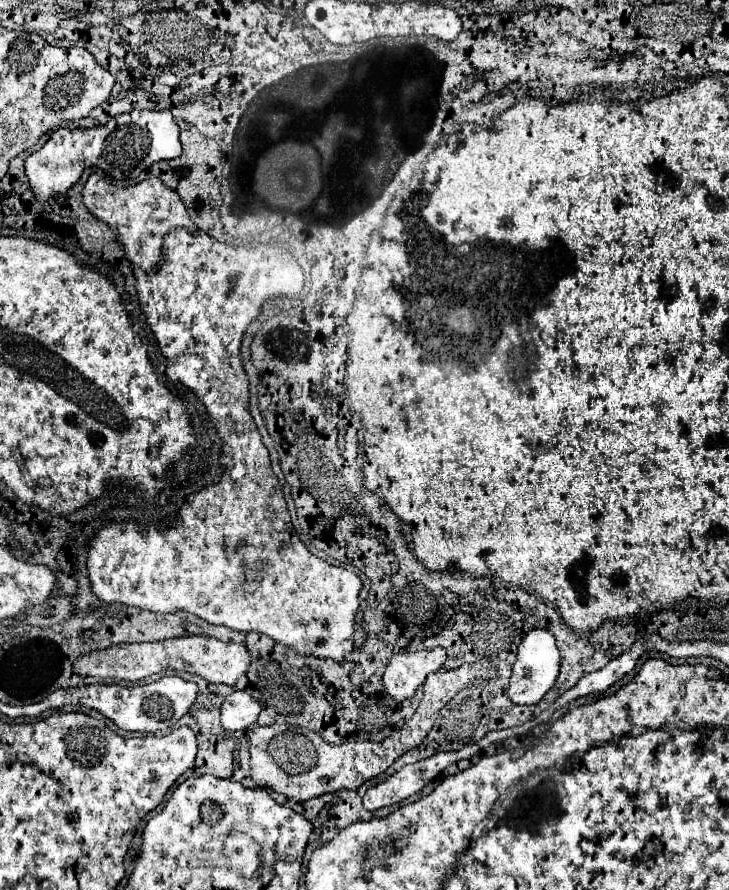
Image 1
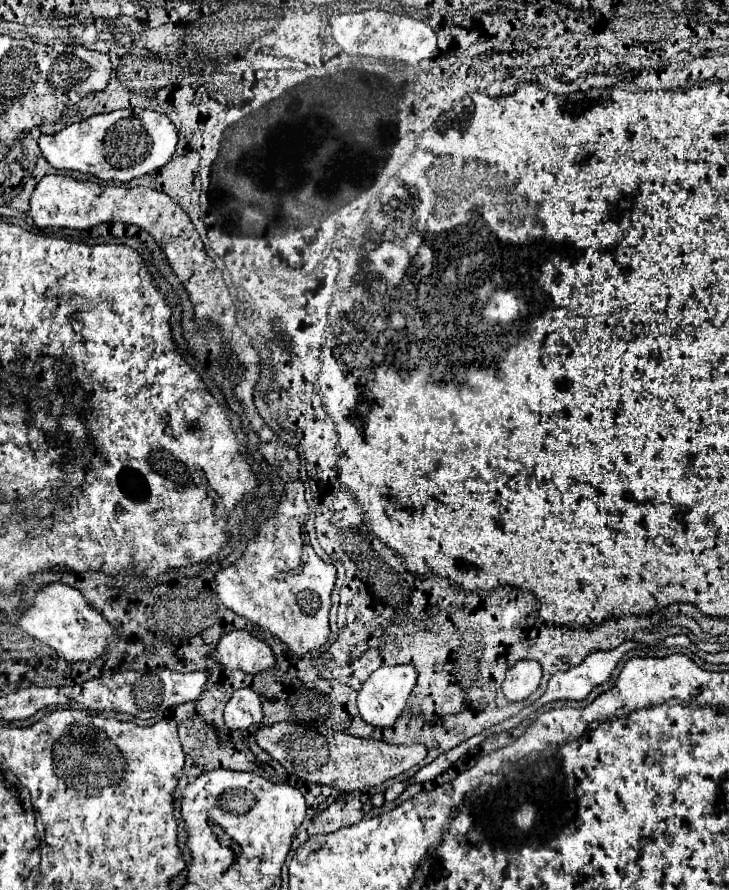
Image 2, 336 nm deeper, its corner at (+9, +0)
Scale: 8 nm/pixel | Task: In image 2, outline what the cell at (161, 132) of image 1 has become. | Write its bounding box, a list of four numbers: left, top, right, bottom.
[40,108,178,184]

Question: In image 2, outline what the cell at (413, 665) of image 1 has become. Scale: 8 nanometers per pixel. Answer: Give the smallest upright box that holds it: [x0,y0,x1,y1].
[358,664,416,728]

